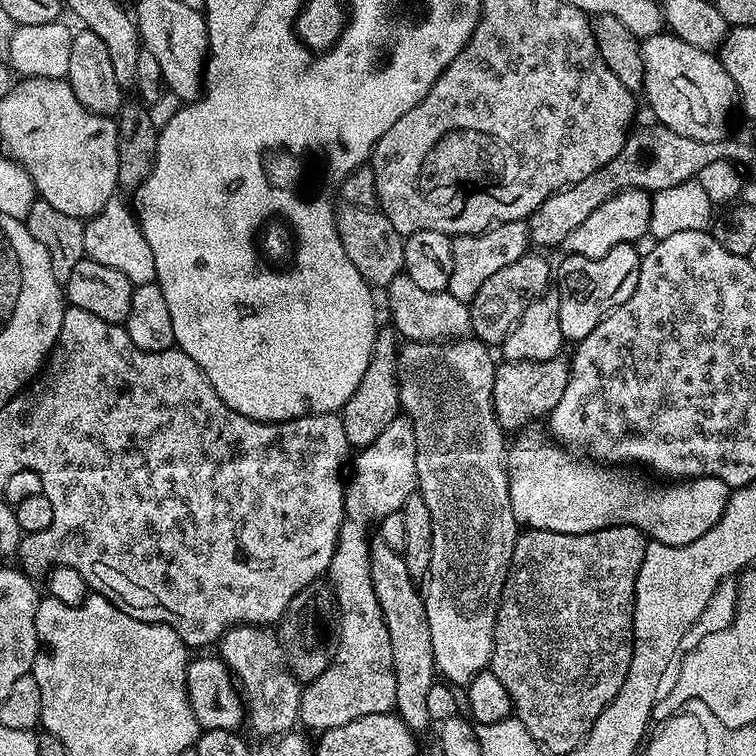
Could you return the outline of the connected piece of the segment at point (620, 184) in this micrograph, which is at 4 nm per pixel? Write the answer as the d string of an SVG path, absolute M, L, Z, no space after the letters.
M649 122L645 128L638 128L629 135L624 149L613 160L606 162L602 170L594 170L590 178L582 178L582 182L569 184L560 192L555 192L528 217L528 239L535 247L536 244L540 248L563 245L564 239L574 230L578 230L578 226L582 226L582 222L586 222L586 218L590 218L590 214L594 214L594 210L602 206L602 202L627 188L641 188L646 193L655 194L667 187L699 177L701 170L710 166L710 162L730 160L745 166L744 164L752 160L751 146L740 140L732 140L733 138L698 142L694 138L674 134L674 130L655 122Z

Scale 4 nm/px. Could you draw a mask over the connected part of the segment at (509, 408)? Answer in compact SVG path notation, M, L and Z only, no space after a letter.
M558 355L553 360L514 360L497 363L492 401L496 411L496 421L500 423L501 429L508 434L516 431L519 433L524 430L519 428L526 427L528 420L536 420L539 416L540 419L547 417L548 413L554 410L554 406L558 406L562 393L566 390L569 367L569 361L563 355Z

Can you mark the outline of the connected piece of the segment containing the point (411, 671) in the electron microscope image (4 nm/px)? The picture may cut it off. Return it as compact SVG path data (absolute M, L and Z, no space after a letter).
M378 538L371 541L368 553L370 554L370 578L374 582L374 594L378 598L378 606L382 610L382 618L386 622L386 631L390 634L390 654L394 654L394 678L396 679L396 707L394 712L395 715L400 717L402 722L406 722L408 729L420 734L423 733L422 730L427 724L431 725L433 723L432 715L430 714L430 686L437 683L438 680L436 663L434 662L434 646L430 642L430 622L426 622L424 598L421 589L418 587L417 581L413 580L410 570L406 570L406 562L401 553L390 550L390 546L386 546L386 542L382 542Z

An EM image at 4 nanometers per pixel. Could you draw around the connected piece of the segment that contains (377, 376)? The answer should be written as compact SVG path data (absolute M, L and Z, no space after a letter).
M392 326L381 327L377 331L366 374L362 374L358 390L350 394L339 413L342 426L346 426L346 438L353 449L362 450L370 446L374 438L378 438L378 434L382 434L382 430L386 430L386 426L390 426L390 422L394 422L401 415L398 372L396 376L396 340L398 341L398 333Z

